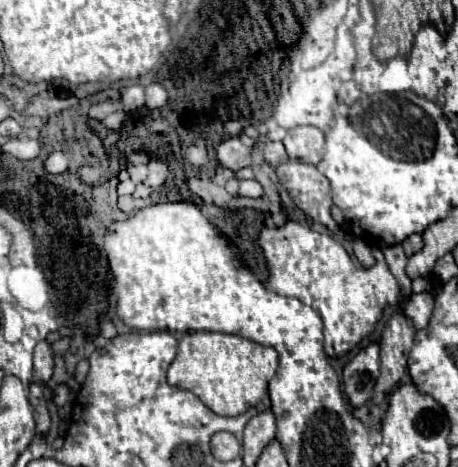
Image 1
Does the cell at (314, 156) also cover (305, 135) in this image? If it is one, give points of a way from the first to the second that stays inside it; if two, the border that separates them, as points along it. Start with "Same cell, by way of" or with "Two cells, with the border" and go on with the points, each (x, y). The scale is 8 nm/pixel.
Same cell, by way of (311, 145)

